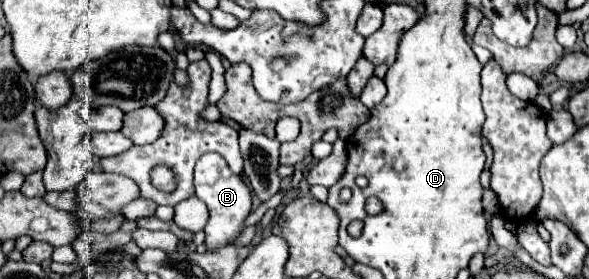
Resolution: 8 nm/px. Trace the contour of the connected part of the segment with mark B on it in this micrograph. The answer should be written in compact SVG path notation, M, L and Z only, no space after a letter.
M207 153L195 165L195 191L197 191L197 197L209 209L209 221L205 225L207 249L219 249L219 247L231 245L233 239L243 231L243 221L251 211L253 195L249 187L237 173L233 173L227 167L227 161L221 155Z

